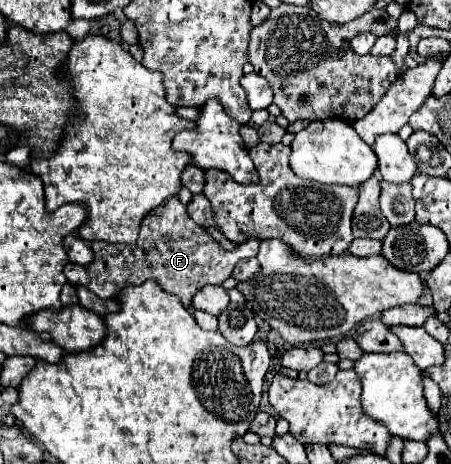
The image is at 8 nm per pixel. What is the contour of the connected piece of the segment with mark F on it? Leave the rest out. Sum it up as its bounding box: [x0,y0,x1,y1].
[65,200,259,308]

